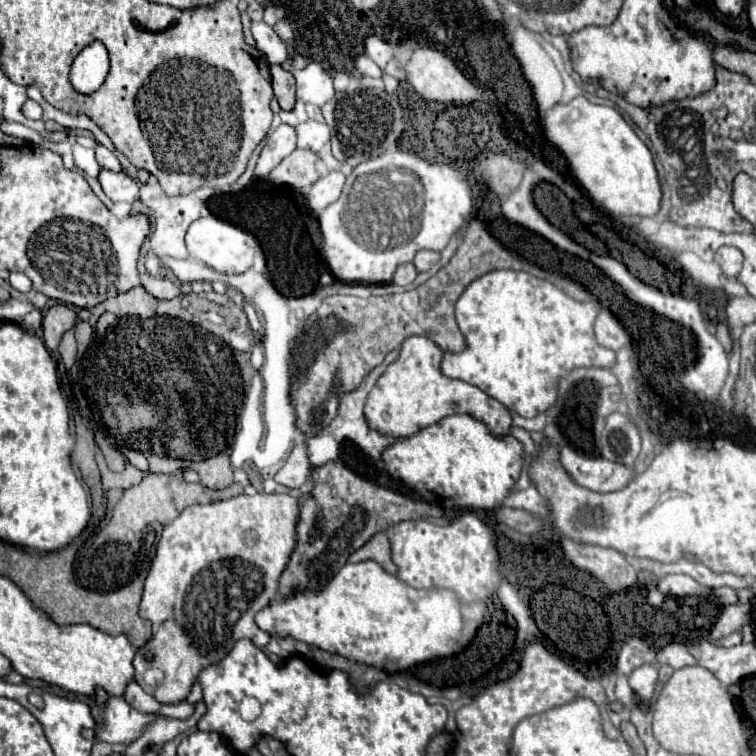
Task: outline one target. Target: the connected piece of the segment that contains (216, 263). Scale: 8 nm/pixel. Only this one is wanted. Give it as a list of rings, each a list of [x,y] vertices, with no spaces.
[[[205,216],[205,218],[195,220],[187,230],[185,244],[193,256],[197,256],[203,264],[221,272],[222,275],[242,274],[251,267],[255,267],[256,271],[265,272],[268,276],[266,258],[260,244],[255,240],[255,236],[245,232],[245,229],[235,226],[235,224],[229,224],[229,222],[223,222],[215,216]]]

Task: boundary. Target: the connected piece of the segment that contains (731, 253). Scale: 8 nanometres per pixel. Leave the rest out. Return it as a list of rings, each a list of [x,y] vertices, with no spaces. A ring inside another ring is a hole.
[[[721,246],[715,254],[715,262],[721,266],[725,276],[737,276],[741,272],[741,264],[743,264],[743,256],[737,248],[733,246]]]

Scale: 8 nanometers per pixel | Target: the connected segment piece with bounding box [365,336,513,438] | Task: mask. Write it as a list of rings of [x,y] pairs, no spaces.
[[[409,336],[399,352],[399,358],[387,366],[383,376],[375,382],[373,390],[367,396],[365,404],[365,418],[371,428],[385,432],[393,438],[413,436],[421,428],[439,422],[451,414],[469,414],[477,420],[483,420],[491,432],[495,434],[509,434],[513,418],[511,412],[485,394],[481,388],[449,378],[441,372],[441,358],[443,350],[427,336]]]

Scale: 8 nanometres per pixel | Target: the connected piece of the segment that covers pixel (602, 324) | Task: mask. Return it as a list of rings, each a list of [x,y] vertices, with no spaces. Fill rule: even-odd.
[[[603,308],[595,320],[595,336],[601,346],[615,352],[629,342],[629,334],[607,308]]]

